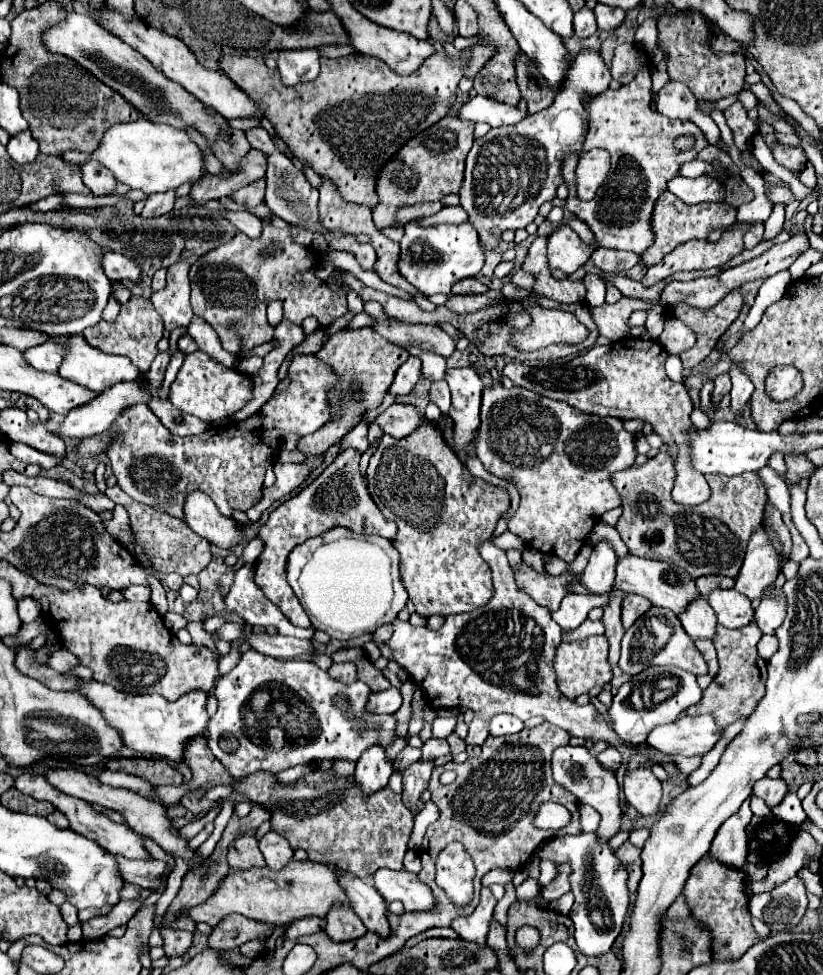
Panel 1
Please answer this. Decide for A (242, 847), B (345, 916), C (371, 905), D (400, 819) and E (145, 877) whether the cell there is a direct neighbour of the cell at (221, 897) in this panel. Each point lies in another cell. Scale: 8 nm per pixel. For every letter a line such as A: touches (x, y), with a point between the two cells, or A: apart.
A: touches (247, 868)
B: touches (334, 906)
C: touches (342, 887)
D: touches (324, 863)
E: apart

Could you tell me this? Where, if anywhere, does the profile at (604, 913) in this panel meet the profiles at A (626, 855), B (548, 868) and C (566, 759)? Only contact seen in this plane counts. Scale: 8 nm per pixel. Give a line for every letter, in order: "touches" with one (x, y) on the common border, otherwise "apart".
A: touches (625, 870)
B: touches (549, 860)
C: touches (599, 839)

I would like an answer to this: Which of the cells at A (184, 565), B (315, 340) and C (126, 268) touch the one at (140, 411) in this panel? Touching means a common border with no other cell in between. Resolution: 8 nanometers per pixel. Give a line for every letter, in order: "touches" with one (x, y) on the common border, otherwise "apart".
A: touches (147, 504)
B: touches (306, 355)
C: apart

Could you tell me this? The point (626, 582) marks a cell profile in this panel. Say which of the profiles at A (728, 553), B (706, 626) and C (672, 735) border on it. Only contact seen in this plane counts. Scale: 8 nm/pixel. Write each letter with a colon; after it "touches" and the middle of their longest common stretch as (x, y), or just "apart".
A: touches (665, 562)
B: touches (690, 604)
C: apart

